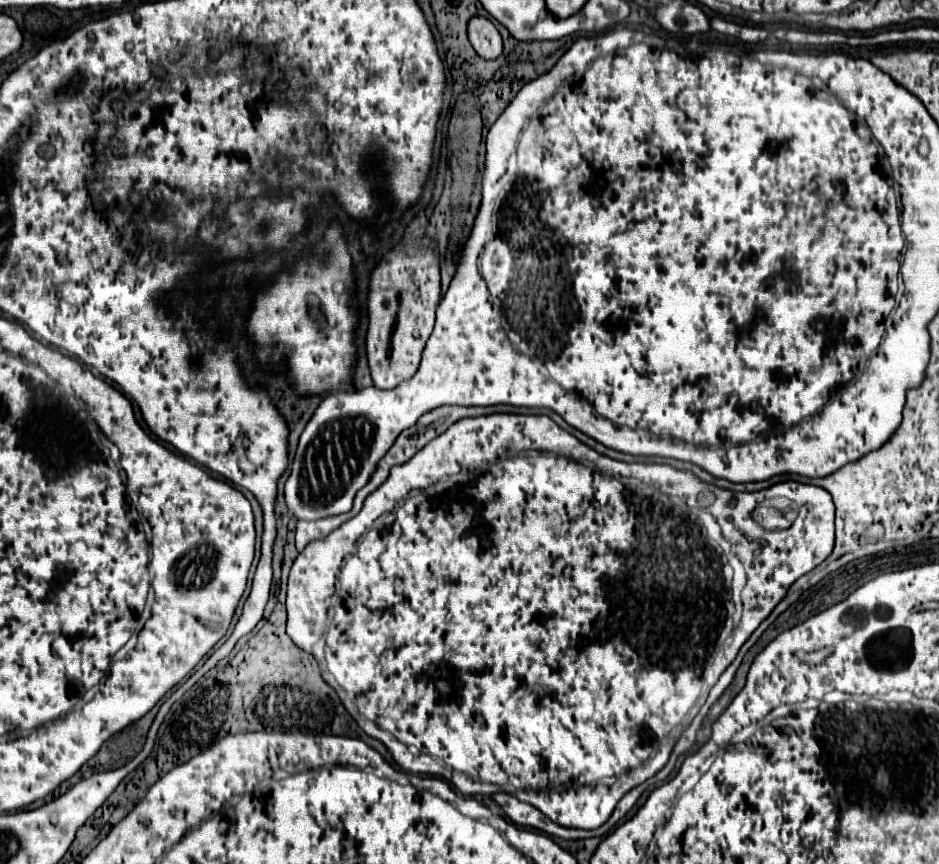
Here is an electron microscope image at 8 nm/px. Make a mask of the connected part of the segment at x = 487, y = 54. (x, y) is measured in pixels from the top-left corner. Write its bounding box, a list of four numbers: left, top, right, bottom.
[467,17,503,59]

